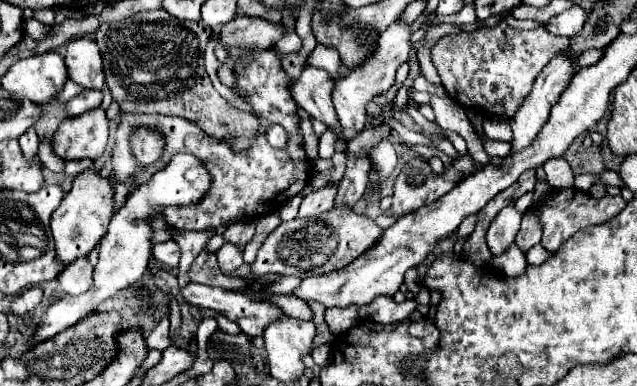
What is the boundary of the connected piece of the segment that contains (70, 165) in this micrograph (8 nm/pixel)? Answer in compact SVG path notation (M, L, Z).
M63 160L65 162L65 170L63 170L63 174L65 176L77 176L79 172L83 172L83 170L87 170L87 168L91 168L91 164L93 164L93 160Z

